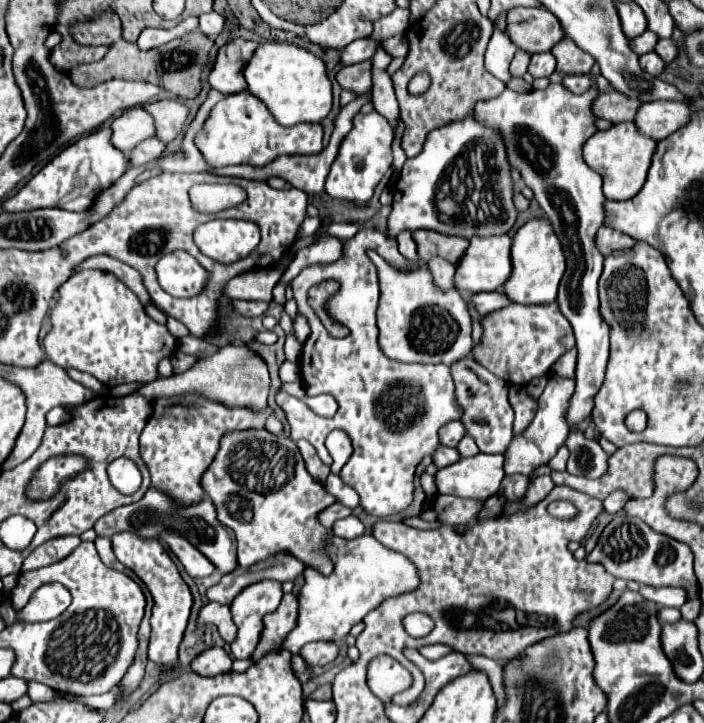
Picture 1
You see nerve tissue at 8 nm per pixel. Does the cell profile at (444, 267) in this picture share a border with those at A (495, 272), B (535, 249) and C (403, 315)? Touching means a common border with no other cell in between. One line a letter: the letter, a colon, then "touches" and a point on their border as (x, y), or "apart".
A: touches (453, 276)
B: apart
C: touches (434, 281)

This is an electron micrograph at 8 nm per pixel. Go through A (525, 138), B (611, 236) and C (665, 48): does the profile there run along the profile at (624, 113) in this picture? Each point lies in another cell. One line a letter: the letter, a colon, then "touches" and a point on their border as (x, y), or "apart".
A: touches (591, 104)
B: apart
C: apart

